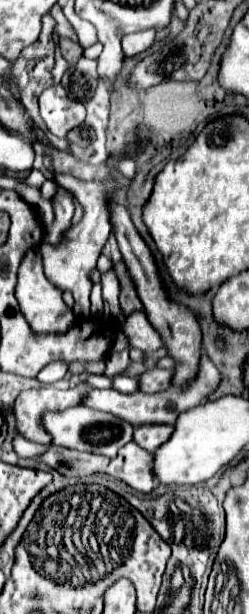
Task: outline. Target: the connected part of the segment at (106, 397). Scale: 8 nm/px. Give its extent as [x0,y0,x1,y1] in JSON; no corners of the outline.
[83,344,221,426]

